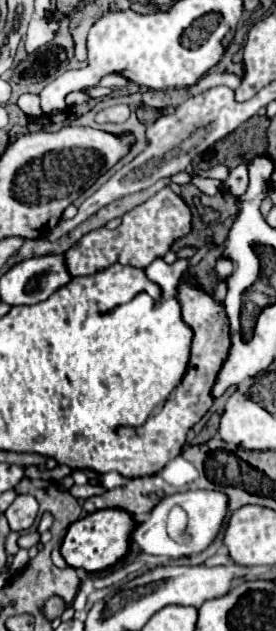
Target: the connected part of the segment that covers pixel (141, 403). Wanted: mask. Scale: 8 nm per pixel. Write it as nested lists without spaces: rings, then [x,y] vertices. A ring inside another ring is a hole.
[[[157,260],[145,270],[147,276],[151,274],[151,280],[161,288],[162,298],[157,304],[149,294],[137,294],[129,303],[117,306],[111,312],[97,312],[97,308],[101,306],[97,302],[71,302],[73,310],[71,314],[67,314],[67,324],[61,322],[61,328],[51,328],[55,368],[59,376],[67,380],[65,388],[67,398],[63,398],[65,410],[69,412],[69,418],[77,420],[79,432],[83,432],[85,438],[91,436],[95,440],[105,440],[119,426],[141,426],[149,418],[149,414],[163,400],[167,400],[173,388],[183,380],[187,372],[193,330],[181,318],[177,284],[187,266],[189,266],[187,260],[177,260],[175,264]]]

